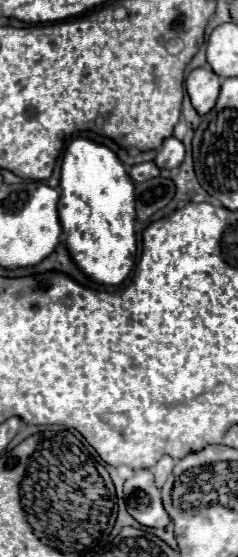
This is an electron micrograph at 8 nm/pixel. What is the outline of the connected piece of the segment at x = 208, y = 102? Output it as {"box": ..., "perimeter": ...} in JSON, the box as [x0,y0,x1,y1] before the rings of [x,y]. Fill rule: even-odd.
{"box":[186,66,222,116],"perimeter":[[[208,66],[196,68],[188,74],[186,90],[192,100],[192,106],[196,108],[196,112],[200,116],[208,114],[208,110],[212,110],[212,106],[216,106],[220,84],[222,84],[222,78],[216,76]]]}

